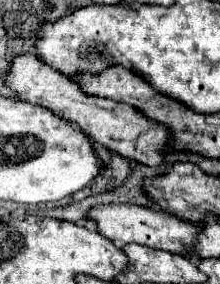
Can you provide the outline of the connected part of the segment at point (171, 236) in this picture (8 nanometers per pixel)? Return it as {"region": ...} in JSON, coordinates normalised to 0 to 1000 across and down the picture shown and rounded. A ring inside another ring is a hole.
{"region":[[[518,715],[436,722],[409,736],[391,771],[427,778],[445,799],[445,820],[473,827],[482,842],[500,842],[527,870],[555,870],[582,856],[627,856],[627,863],[836,898],[845,884],[864,884],[864,870],[882,863],[882,842],[900,827],[900,792],[800,771],[791,757],[773,757],[755,743],[700,743],[673,729],[636,729],[636,722],[518,722]]]}

